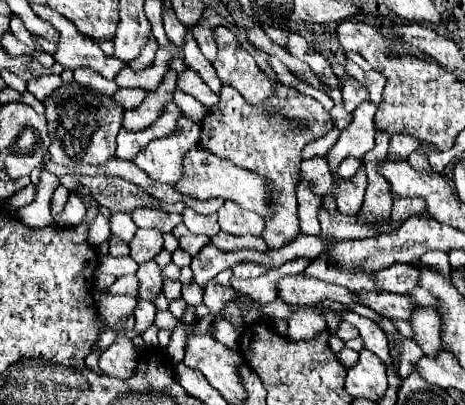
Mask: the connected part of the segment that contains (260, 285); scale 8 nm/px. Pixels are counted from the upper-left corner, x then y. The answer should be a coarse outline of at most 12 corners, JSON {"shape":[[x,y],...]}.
{"shape":[[297,258],[267,274],[243,280],[231,278],[231,286],[259,304],[277,298],[277,282],[301,274],[311,260]]}

